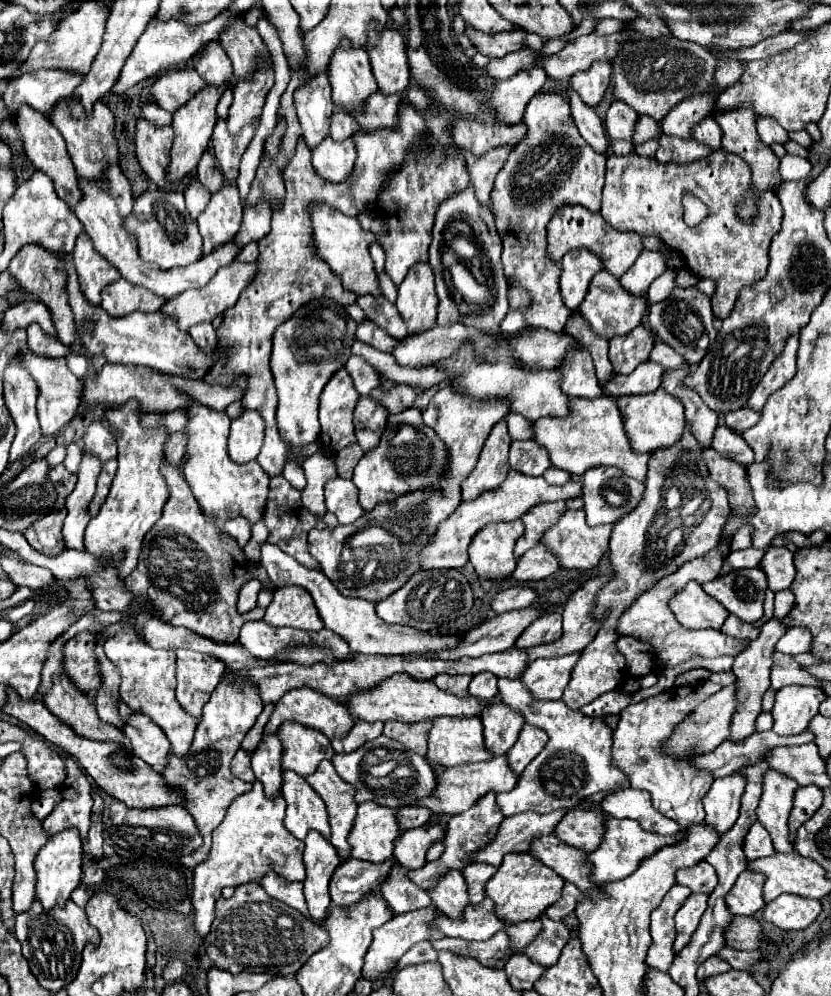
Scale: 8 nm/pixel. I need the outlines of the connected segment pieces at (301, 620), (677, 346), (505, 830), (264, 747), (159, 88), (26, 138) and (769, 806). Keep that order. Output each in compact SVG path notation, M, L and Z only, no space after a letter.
M300 586L276 588L274 600L266 608L264 622L270 626L290 626L306 632L318 632L324 628L312 596Z
M696 286L676 288L666 300L650 304L648 322L656 336L668 346L672 346L676 352L680 352L688 360L688 364L698 364L706 356L706 350L714 344L714 338L718 334L712 324L710 296L702 294Z
M528 810L522 814L508 816L502 822L500 832L496 834L494 842L490 846L486 846L486 850L480 850L478 854L474 854L472 860L488 862L498 868L502 858L508 852L528 852L534 838L554 834L554 828L566 816L566 812L568 810L554 810L548 814L538 814L538 812Z
M276 734L262 736L260 744L252 752L252 770L256 778L264 784L266 796L278 794L282 786L280 756L282 756L282 742L278 740Z
M168 70L152 84L152 100L160 108L174 112L204 88L206 82L196 70Z
M22 106L22 110L18 112L18 118L16 118L16 126L18 126L20 134L22 134L26 156L32 160L32 164L38 170L42 170L44 174L48 174L54 180L58 196L68 206L76 206L76 202L82 200L82 190L78 186L78 174L74 170L74 164L70 160L70 154L66 150L66 142L64 142L62 134L52 126L52 122L46 116L38 114L36 110L30 110L30 106Z
M774 770L764 772L764 792L758 806L758 822L770 832L776 852L794 852L788 840L788 814L798 782Z

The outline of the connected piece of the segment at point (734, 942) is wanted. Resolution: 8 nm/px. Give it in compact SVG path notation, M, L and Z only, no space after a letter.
M734 916L730 930L726 930L728 946L734 950L756 950L758 948L758 934L762 928L750 916Z

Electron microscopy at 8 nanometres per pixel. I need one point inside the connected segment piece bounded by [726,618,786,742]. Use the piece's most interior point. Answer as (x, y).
(752, 668)

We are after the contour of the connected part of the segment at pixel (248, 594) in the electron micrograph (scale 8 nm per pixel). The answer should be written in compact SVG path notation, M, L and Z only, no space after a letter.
M250 580L246 582L246 586L242 586L240 590L240 600L238 600L238 610L240 612L250 612L252 608L256 608L256 596L260 592L260 582L258 580Z

